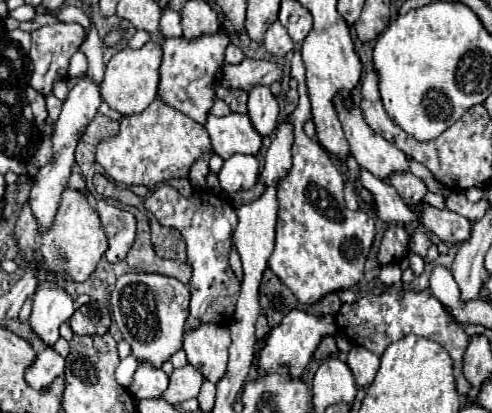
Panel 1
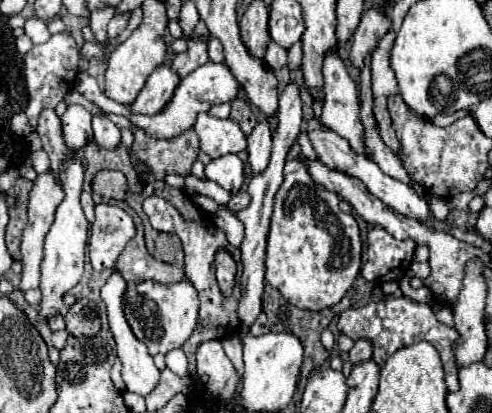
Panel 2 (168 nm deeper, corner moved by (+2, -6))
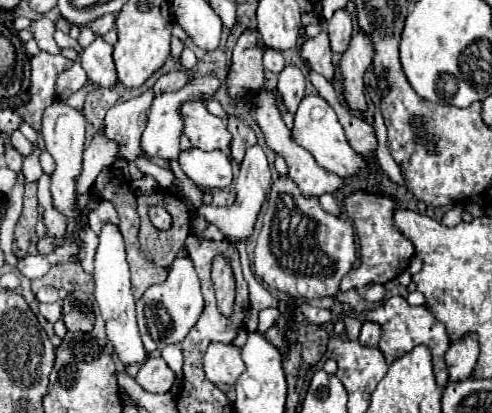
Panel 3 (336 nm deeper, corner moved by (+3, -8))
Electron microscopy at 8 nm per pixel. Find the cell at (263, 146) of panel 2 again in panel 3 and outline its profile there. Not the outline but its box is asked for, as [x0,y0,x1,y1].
[199,146,271,242]

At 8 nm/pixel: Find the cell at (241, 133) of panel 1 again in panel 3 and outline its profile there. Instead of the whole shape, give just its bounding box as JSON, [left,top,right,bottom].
[181,100,231,150]

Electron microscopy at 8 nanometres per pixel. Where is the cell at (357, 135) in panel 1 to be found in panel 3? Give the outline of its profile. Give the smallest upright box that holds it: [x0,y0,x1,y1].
[301,30,335,80]

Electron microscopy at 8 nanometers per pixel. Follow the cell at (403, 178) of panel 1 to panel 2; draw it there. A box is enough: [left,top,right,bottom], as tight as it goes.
[360,52,416,186]

